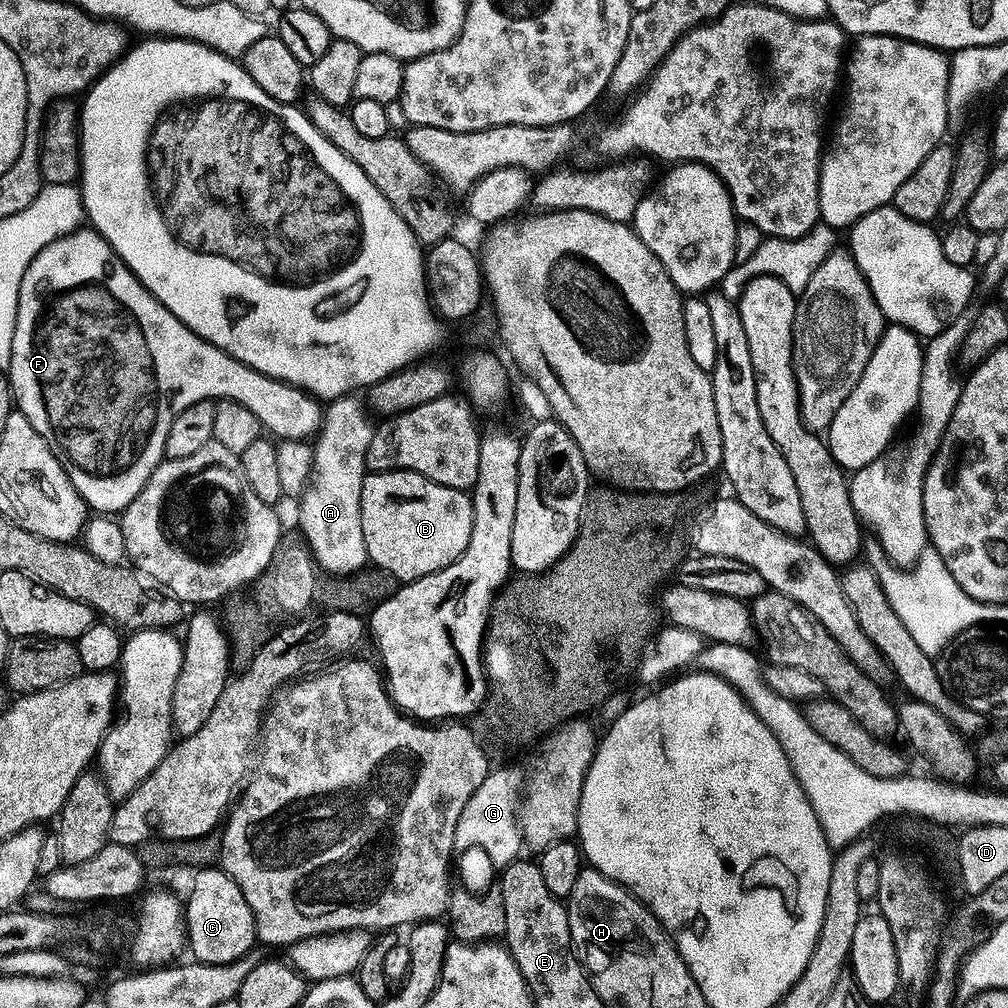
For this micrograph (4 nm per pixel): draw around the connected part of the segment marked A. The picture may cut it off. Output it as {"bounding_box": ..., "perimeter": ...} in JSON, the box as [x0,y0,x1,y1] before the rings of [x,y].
{"bounding_box":[300,394,378,577],"perimeter":[[[356,394],[341,396],[331,401],[325,409],[324,425],[313,447],[315,466],[312,483],[300,502],[302,503],[300,526],[307,540],[305,543],[315,563],[333,577],[353,577],[356,573],[364,572],[370,564],[366,537],[362,528],[362,492],[365,477],[369,475],[368,451],[374,442],[378,428],[377,425],[372,425],[373,417],[365,401],[363,404],[360,398]]]}

